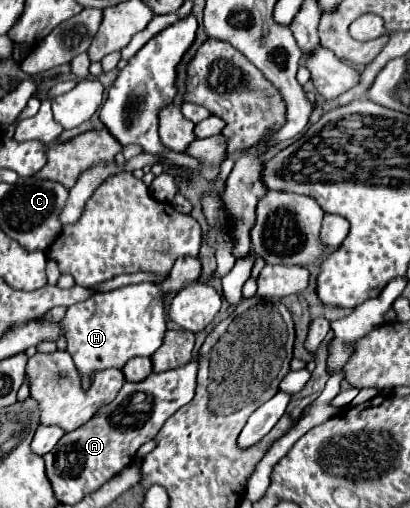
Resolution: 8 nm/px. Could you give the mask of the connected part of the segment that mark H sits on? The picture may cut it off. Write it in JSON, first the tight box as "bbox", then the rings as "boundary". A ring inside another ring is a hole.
{"bbox":[63,283,167,389],"boundary":[[[139,283],[119,287],[109,293],[95,293],[91,295],[91,299],[75,303],[67,309],[63,327],[67,351],[71,353],[73,363],[79,369],[81,387],[87,389],[91,387],[91,379],[97,371],[109,367],[123,369],[129,359],[151,357],[163,345],[167,331],[165,293],[157,291],[155,283]]]}

